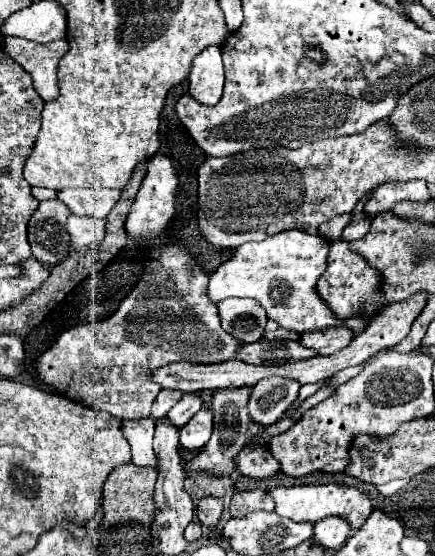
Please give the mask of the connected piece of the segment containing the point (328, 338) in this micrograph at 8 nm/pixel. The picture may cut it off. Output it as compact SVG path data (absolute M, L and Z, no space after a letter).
M325 328L321 332L303 332L301 334L301 344L305 348L317 350L317 354L321 356L329 356L335 354L337 350L345 348L351 340L355 338L355 334L347 328Z

